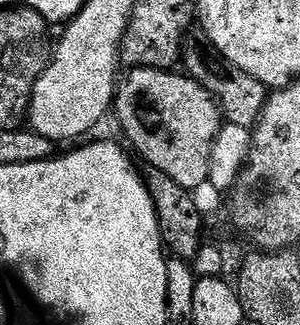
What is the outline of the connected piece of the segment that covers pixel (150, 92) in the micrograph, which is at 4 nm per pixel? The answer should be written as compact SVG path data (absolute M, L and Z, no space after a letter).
M134 67L130 75L120 80L115 96L115 115L123 134L129 138L128 146L138 151L148 166L159 169L159 173L167 173L171 181L178 185L193 183L198 189L209 182L209 162L213 142L223 126L221 109L213 99L213 95L203 85L176 70L161 71L158 67Z

